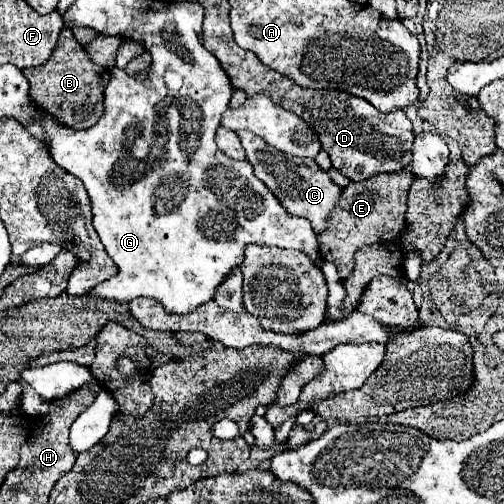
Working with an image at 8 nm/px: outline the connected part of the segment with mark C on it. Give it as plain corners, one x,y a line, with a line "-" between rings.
237,131
237,135
241,139
241,145
247,151
247,161
255,169
255,177
261,179
273,191
273,195
277,195
281,205
291,215
309,219
315,233
321,233
327,227
327,217
337,205
337,199
341,195
341,189
331,181
331,177
325,171
321,171
313,159
297,159
297,157
285,155
269,147
265,141
261,141
257,135
249,131

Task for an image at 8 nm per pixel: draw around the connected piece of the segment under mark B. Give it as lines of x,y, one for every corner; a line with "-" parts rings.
69,27
61,29
59,41
53,49
53,55
39,67
29,67
23,71
29,81
31,103
43,113
51,115
57,123
71,129
89,129
103,115
103,91
109,81
109,69
97,67
77,43

